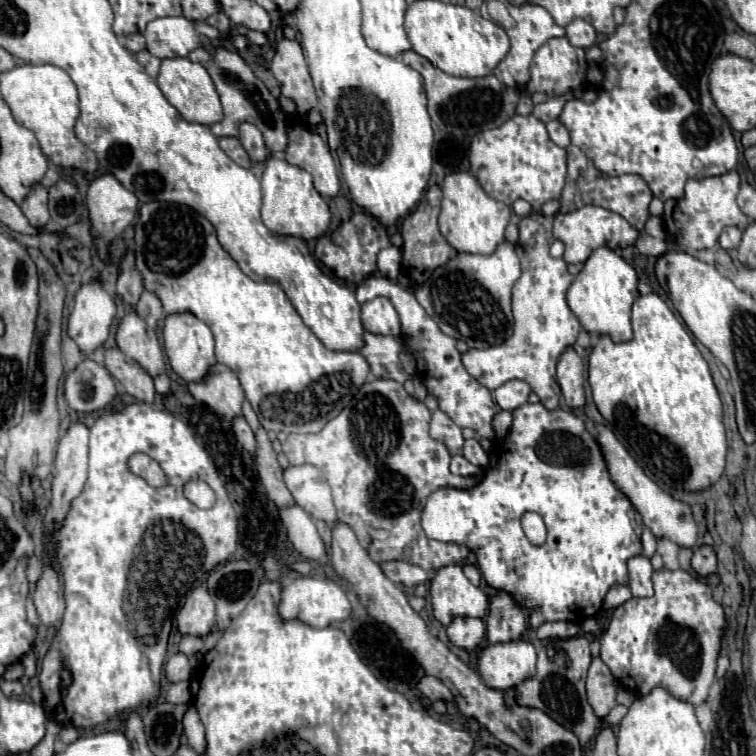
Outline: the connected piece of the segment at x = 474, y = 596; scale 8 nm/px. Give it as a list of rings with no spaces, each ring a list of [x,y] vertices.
[[[448,565],[436,571],[430,583],[430,599],[434,617],[444,627],[456,617],[484,619],[488,613],[488,595],[466,579],[460,565]]]

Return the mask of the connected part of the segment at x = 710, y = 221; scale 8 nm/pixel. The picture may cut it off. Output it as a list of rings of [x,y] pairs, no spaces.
[[[728,171],[724,175],[718,175],[718,177],[690,179],[686,183],[684,197],[674,203],[672,211],[670,211],[670,201],[664,205],[662,221],[664,221],[668,235],[684,247],[712,249],[718,243],[718,237],[720,237],[724,227],[734,225],[734,227],[740,227],[744,231],[744,227],[748,227],[750,221],[736,205],[738,189],[740,189],[740,177],[736,171]]]

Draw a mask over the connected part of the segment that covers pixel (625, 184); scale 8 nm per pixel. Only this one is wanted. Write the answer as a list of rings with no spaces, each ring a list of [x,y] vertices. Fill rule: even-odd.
[[[568,145],[566,151],[568,151],[568,177],[566,187],[560,195],[560,213],[572,213],[584,205],[598,205],[622,215],[632,227],[644,233],[644,225],[650,219],[650,201],[654,197],[644,179],[640,175],[608,177],[602,171],[598,171],[592,159],[586,157],[584,151],[580,151],[578,147]]]

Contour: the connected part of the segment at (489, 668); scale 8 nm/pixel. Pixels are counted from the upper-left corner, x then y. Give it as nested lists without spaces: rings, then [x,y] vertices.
[[[528,641],[490,645],[480,653],[478,671],[492,689],[506,691],[536,675],[536,649]]]

